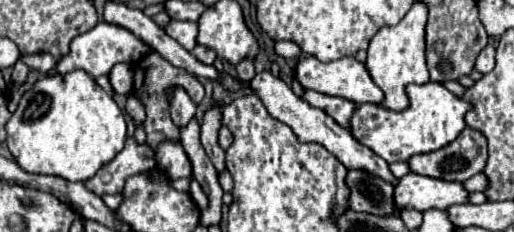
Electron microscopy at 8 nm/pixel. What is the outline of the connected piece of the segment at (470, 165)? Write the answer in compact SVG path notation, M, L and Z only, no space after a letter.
M469 128L469 138L473 140L473 148L463 148L461 138L457 138L441 150L411 156L407 160L409 170L421 176L439 178L447 182L465 182L467 178L483 172L487 162L485 136Z

